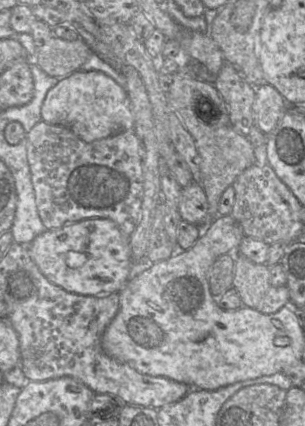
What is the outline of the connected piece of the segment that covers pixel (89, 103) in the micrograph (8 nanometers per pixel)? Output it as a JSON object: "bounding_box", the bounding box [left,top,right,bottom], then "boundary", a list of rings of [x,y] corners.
{"bounding_box":[42,70,134,143],"boundary":[[[78,70],[60,80],[45,96],[42,121],[66,126],[81,140],[90,143],[118,131],[134,130],[134,118],[127,91],[100,71]]]}

